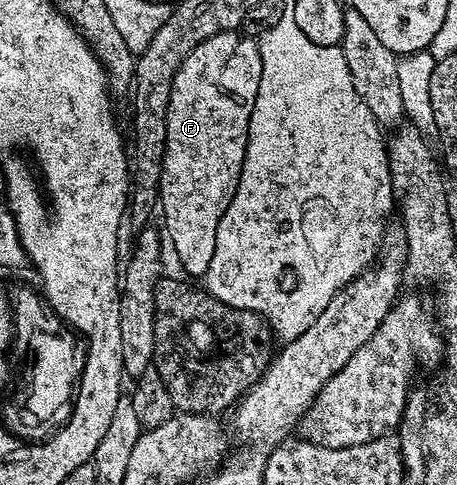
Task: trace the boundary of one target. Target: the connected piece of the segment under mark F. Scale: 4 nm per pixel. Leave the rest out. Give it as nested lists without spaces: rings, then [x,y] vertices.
[[[225,31],[219,35],[213,35],[210,39],[204,40],[180,65],[180,69],[174,74],[172,81],[172,95],[168,101],[168,137],[164,149],[164,165],[160,173],[160,189],[158,190],[158,202],[160,204],[160,215],[166,222],[164,235],[174,246],[174,255],[182,262],[182,267],[190,275],[205,276],[208,265],[212,265],[212,252],[216,250],[216,229],[220,229],[220,217],[224,217],[224,209],[232,205],[232,197],[236,197],[236,185],[240,181],[240,173],[246,164],[246,146],[248,145],[248,121],[252,117],[252,109],[256,105],[256,93],[260,89],[260,73],[262,72],[262,58],[258,48],[258,39],[238,31]]]

